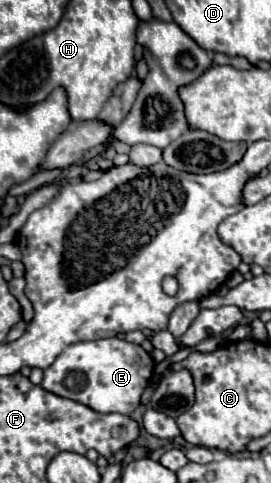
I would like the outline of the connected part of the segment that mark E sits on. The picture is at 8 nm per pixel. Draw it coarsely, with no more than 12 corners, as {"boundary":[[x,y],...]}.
{"boundary":[[125,339],[75,343],[41,387],[131,415],[155,361]]}

